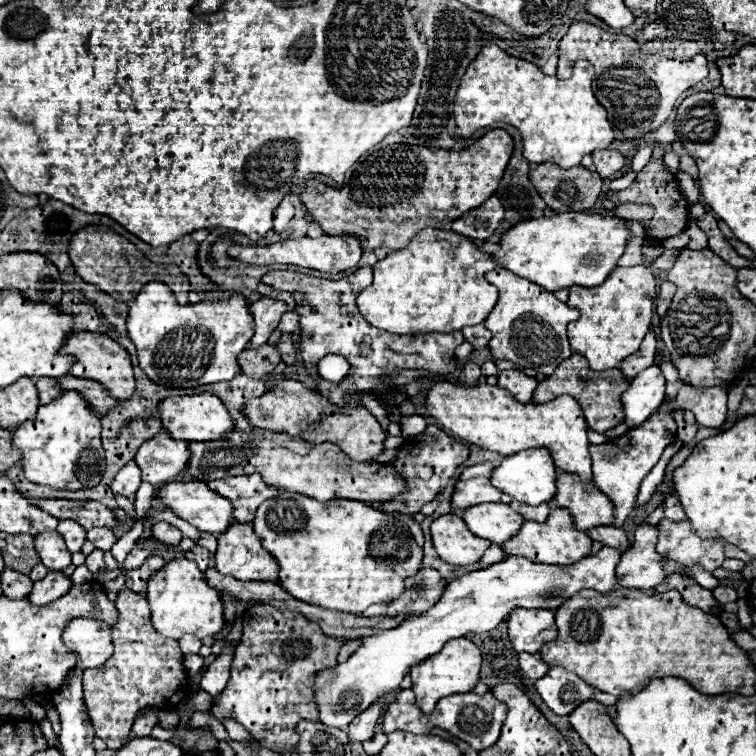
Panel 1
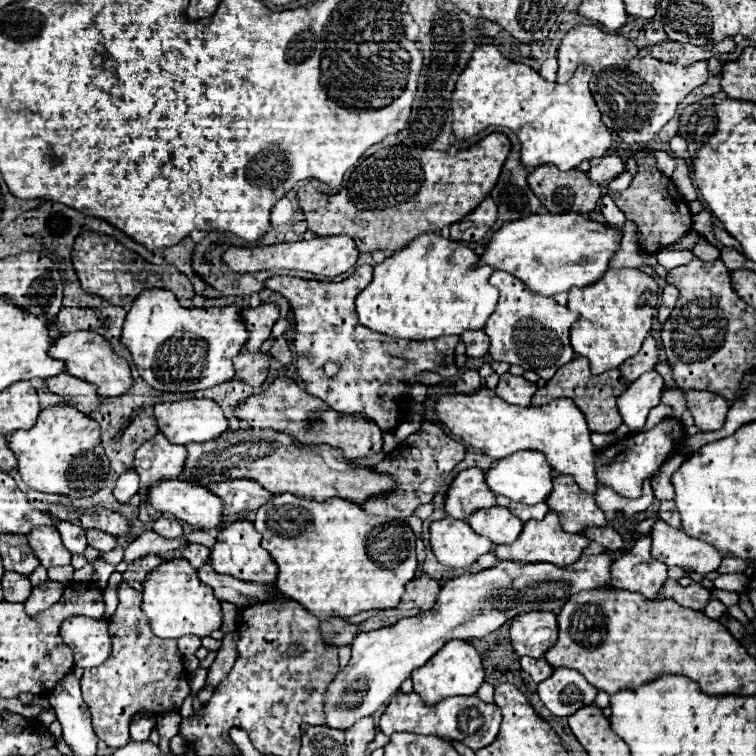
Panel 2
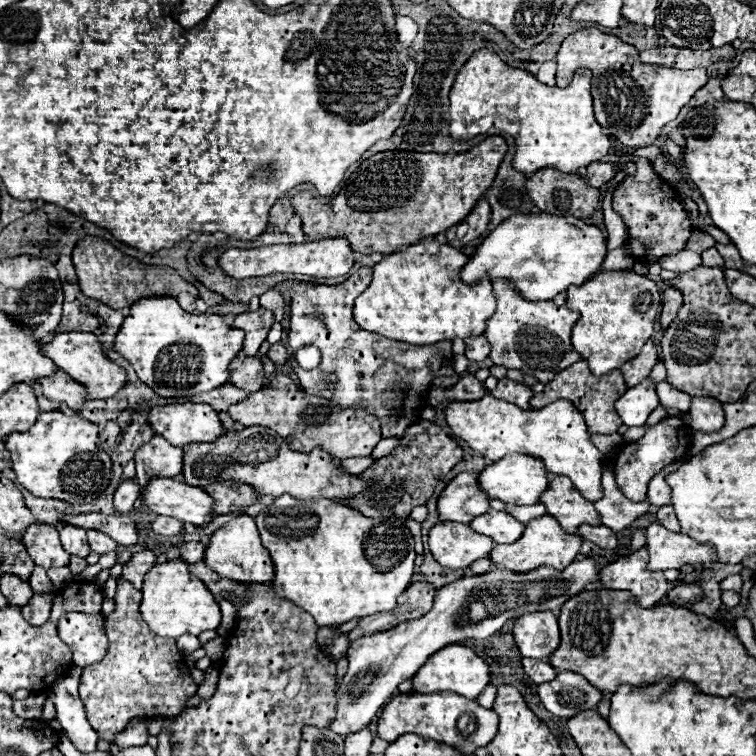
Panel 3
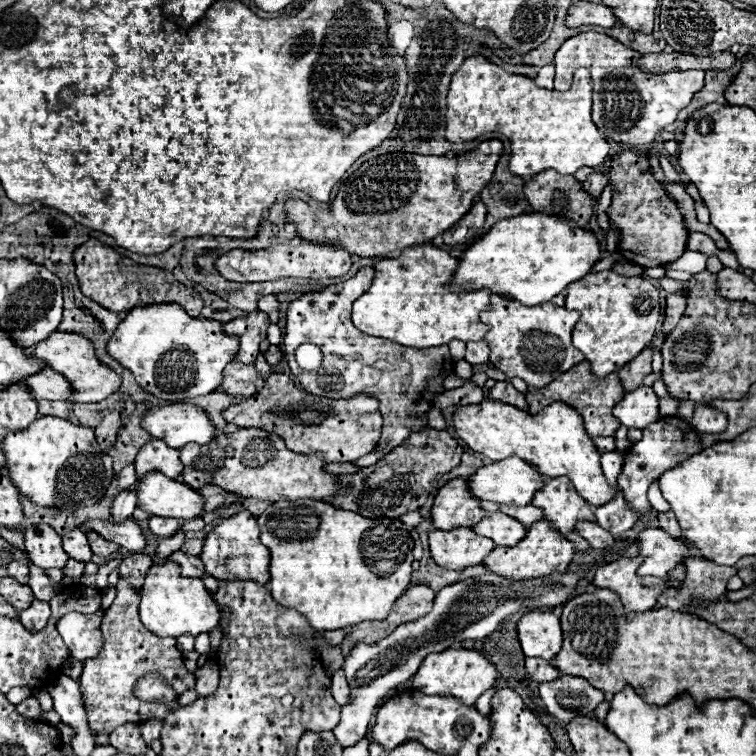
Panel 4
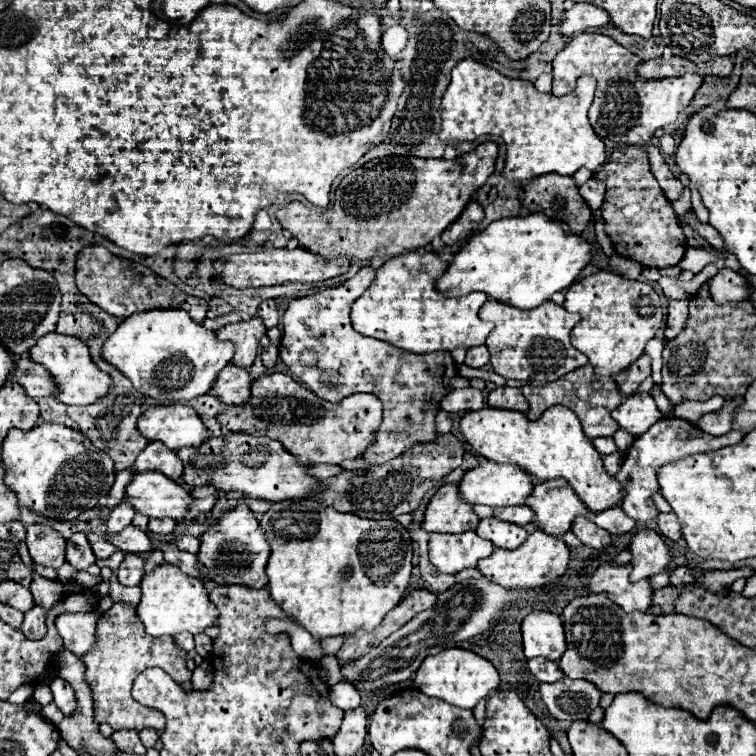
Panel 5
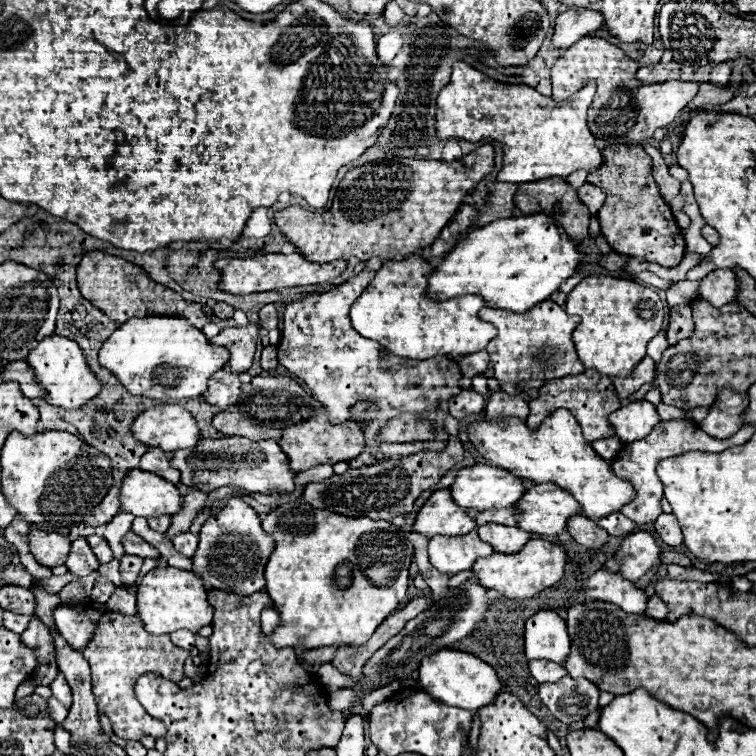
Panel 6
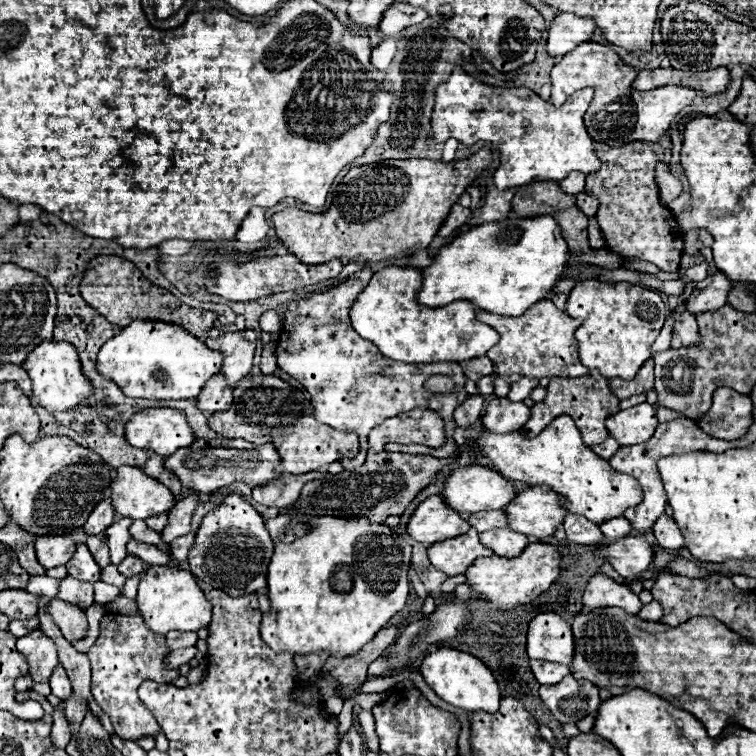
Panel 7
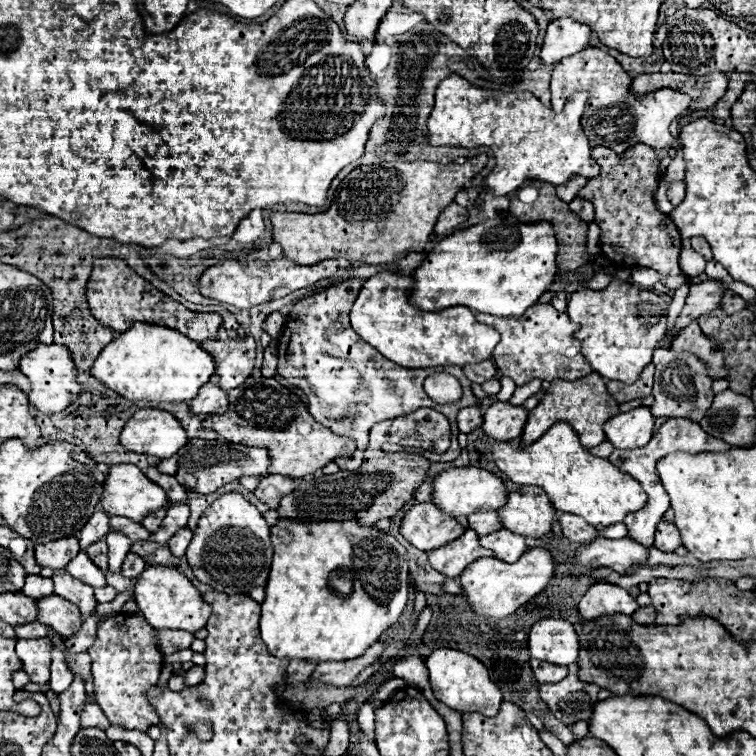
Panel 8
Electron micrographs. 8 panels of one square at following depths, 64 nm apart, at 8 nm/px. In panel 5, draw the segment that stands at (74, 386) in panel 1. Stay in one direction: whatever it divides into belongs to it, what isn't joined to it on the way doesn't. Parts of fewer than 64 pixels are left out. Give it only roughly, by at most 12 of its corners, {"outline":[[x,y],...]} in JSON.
{"outline":[[28,354],[18,358],[10,378],[30,398],[54,394],[54,380],[34,366]]}

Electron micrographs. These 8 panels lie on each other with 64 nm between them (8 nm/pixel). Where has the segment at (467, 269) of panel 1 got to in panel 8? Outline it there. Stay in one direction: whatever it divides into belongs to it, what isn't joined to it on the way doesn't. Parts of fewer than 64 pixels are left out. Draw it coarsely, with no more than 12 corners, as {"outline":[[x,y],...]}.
{"outline":[[412,276],[368,278],[350,322],[402,368],[490,360],[472,310],[422,312]]}

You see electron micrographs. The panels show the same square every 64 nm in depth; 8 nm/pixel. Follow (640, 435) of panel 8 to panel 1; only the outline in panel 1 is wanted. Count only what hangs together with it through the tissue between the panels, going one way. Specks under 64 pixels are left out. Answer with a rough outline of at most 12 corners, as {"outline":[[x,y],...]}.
{"outline":[[656,364],[642,370],[620,398],[630,428],[664,402]]}

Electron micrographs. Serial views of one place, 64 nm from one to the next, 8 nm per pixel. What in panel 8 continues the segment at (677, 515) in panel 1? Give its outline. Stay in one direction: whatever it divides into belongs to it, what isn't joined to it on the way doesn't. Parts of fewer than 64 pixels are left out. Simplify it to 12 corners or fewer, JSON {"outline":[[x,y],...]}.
{"outline":[[660,522],[654,546],[660,552],[674,552],[680,546],[676,526]]}

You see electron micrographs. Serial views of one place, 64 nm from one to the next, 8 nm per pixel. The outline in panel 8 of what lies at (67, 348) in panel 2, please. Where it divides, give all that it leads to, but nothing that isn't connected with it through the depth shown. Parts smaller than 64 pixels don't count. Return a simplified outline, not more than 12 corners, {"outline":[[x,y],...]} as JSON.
{"outline":[[40,344],[18,370],[30,404],[48,416],[66,410],[82,388],[70,352]]}

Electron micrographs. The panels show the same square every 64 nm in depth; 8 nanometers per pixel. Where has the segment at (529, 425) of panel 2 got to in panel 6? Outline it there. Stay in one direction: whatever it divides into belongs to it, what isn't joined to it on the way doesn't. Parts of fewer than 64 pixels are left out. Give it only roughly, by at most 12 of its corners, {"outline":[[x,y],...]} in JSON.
{"outline":[[556,410],[470,422],[492,466],[570,492],[594,522],[636,498],[632,482]]}

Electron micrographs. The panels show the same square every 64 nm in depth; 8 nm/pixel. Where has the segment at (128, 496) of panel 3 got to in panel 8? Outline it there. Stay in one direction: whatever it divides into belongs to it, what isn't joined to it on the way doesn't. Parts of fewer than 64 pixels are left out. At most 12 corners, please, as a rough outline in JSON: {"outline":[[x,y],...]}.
{"outline":[[108,534],[108,572],[120,574],[130,538]]}

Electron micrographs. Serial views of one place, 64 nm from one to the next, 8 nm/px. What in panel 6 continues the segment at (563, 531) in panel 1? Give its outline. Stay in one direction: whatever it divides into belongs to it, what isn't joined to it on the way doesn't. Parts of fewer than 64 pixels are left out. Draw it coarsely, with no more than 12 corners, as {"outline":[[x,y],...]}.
{"outline":[[534,538],[518,554],[478,558],[478,584],[500,600],[554,586],[566,554]]}

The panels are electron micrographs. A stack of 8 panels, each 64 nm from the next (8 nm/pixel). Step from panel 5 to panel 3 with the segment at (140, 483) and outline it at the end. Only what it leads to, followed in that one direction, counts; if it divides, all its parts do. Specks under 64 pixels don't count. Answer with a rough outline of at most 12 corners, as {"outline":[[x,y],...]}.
{"outline":[[150,478],[150,512],[202,526],[214,500],[172,478]]}

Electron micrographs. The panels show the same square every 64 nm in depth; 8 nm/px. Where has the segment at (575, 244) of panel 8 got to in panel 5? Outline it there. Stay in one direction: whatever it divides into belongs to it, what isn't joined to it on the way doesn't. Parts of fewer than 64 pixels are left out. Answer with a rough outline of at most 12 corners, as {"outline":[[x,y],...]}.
{"outline":[[572,176],[522,184],[520,204],[582,234],[592,210]]}

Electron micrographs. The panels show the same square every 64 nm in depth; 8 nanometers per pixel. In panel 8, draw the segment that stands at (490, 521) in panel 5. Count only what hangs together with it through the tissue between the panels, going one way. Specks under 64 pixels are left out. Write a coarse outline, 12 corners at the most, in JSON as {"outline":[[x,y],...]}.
{"outline":[[498,530],[480,538],[494,558],[516,562],[528,550],[524,536]]}

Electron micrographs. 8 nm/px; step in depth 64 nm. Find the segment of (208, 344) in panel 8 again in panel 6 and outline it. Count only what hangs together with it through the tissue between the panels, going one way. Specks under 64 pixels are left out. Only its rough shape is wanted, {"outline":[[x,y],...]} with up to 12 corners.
{"outline":[[260,326],[222,330],[210,344],[228,348],[228,370],[252,366]]}

